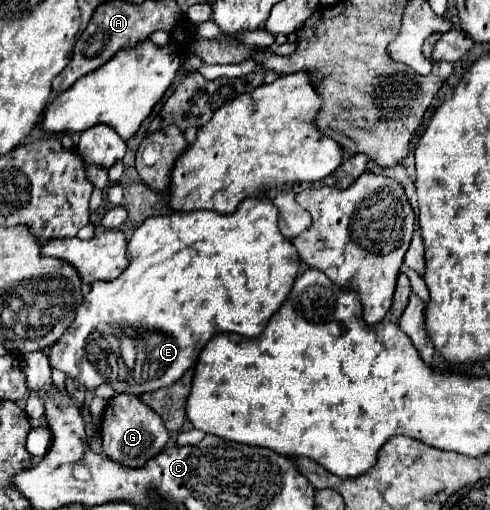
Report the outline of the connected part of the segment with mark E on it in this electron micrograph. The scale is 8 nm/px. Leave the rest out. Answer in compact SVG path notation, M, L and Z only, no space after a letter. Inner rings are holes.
M265 191L243 199L239 209L235 213L231 213L231 215L223 215L223 213L215 213L215 211L191 211L191 213L169 213L169 215L163 215L163 217L147 219L145 223L141 223L135 229L135 233L129 239L127 259L131 263L127 265L127 269L113 281L95 281L91 285L91 291L85 295L85 301L79 307L79 311L75 315L73 323L69 325L67 333L49 349L51 367L67 373L69 377L83 383L89 389L95 389L101 383L109 383L117 393L141 395L141 393L147 393L147 391L157 391L157 387L161 389L161 387L167 387L167 385L175 383L187 369L193 367L193 363L197 361L197 357L199 357L201 349L205 347L205 343L217 333L231 331L231 333L239 333L243 337L259 337L263 333L267 321L271 319L271 315L287 299L287 295L289 295L289 291L293 287L293 281L295 281L295 277L299 273L299 267L301 267L301 259L299 259L293 243L283 237L283 233L277 227L277 221L279 221L279 211L277 211L277 207L273 205L271 197ZM127 341L129 343L133 341L133 365L127 365L123 361L123 357L125 357L123 343L127 343Z

